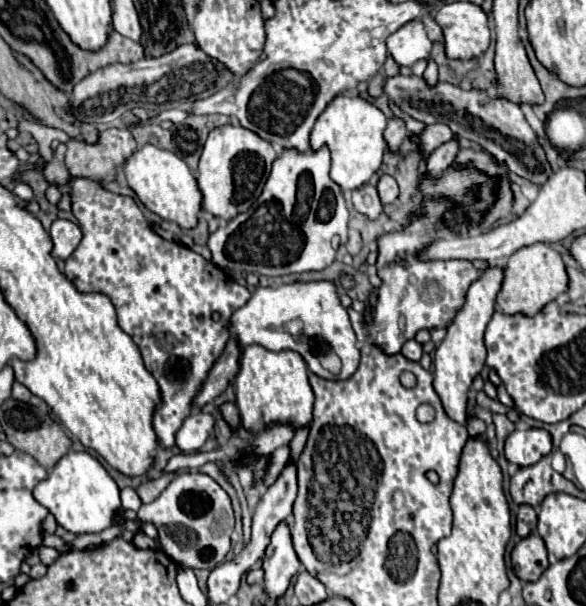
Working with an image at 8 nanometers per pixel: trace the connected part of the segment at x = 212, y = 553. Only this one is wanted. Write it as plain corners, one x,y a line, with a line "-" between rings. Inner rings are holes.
186,471
148,505
138,509
138,521
150,521
160,533
158,545
174,561
190,569
214,569
220,565
230,549
230,535
234,531
232,501
228,507
228,493
206,473

